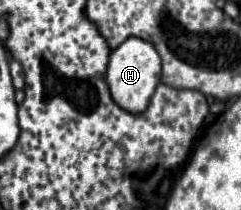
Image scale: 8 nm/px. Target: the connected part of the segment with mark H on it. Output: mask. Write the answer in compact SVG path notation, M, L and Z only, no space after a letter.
M128 38L110 54L106 80L112 92L112 100L130 114L142 114L148 108L148 102L160 82L160 72L162 68L160 68L160 56L156 48L150 42L144 42L140 38Z

